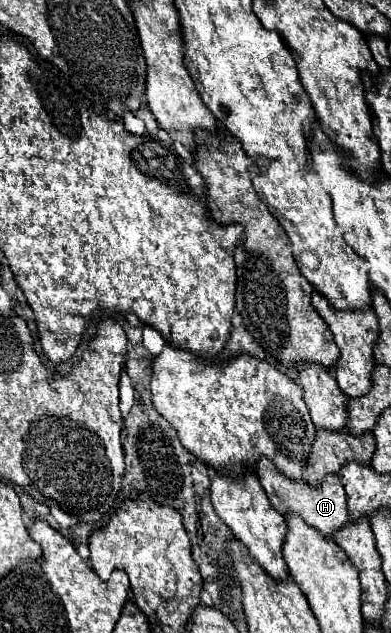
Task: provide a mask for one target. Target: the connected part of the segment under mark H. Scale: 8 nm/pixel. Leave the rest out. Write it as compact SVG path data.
M261 457L255 465L255 473L271 501L271 505L281 513L281 515L287 515L289 511L295 511L299 513L311 527L319 529L321 533L325 533L327 537L331 537L337 529L341 529L341 525L347 523L349 519L349 513L347 513L347 495L345 495L345 489L341 485L341 479L339 475L325 475L323 481L315 487L315 485L309 485L305 479L297 481L297 479L291 479L287 477L285 473L281 475L281 471L267 459L267 457Z

